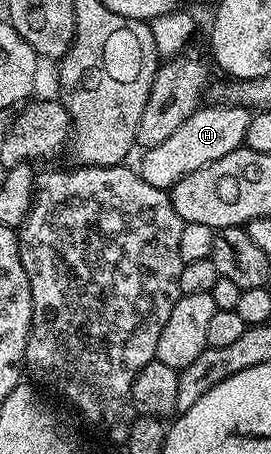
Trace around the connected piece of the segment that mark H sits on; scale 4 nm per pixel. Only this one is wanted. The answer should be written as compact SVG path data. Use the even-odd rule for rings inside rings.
M204 105L195 110L169 140L142 151L143 159L137 165L137 173L153 184L153 188L170 191L185 176L197 172L197 168L205 168L207 162L221 160L221 156L229 156L229 152L240 149L247 141L252 117L252 111L245 106Z

